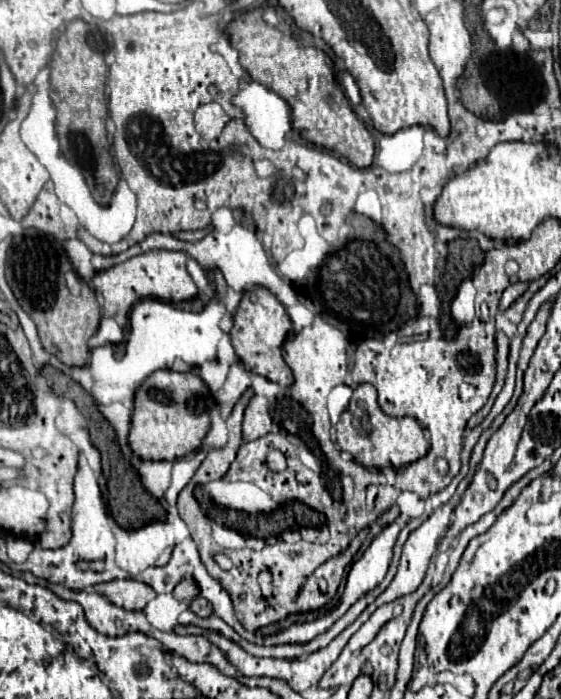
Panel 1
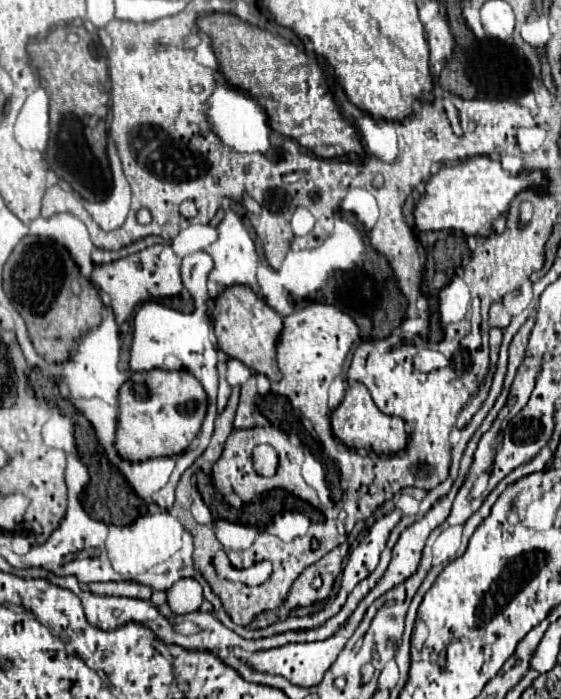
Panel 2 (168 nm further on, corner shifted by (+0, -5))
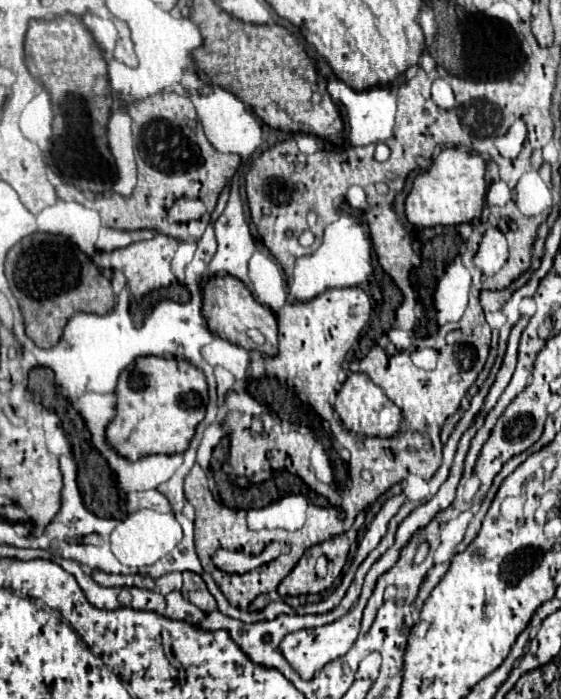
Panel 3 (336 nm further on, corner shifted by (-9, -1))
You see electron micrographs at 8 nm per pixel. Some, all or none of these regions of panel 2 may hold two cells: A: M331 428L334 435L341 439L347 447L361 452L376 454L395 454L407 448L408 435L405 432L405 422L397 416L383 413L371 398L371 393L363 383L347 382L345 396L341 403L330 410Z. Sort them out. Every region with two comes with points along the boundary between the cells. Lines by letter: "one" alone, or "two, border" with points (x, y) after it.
A: one

